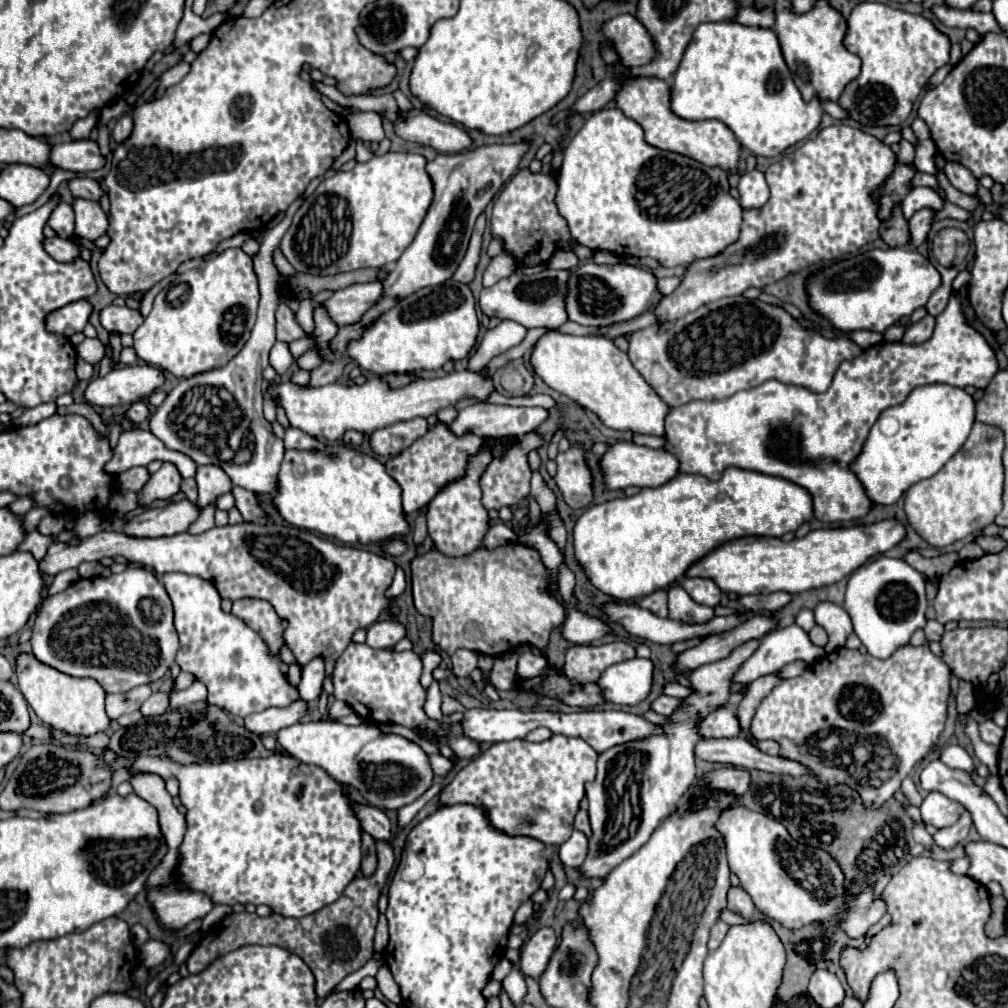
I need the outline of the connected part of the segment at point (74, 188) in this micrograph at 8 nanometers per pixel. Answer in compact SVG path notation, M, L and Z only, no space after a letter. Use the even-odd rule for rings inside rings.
M79 176L79 178L71 178L69 180L69 190L73 196L77 198L87 198L87 200L99 200L103 190L99 188L97 180L87 178L87 176Z

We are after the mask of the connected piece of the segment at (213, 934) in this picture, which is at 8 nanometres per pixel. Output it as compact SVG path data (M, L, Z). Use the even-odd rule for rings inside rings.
M377 842L377 854L379 854L379 866L377 872L369 878L357 876L341 894L341 898L325 908L321 908L315 914L309 914L305 918L285 918L281 914L269 914L265 918L249 912L229 914L219 924L213 924L209 932L195 944L193 954L187 958L187 968L191 974L197 974L205 970L217 956L229 954L241 946L247 944L261 944L261 946L281 946L289 952L303 958L303 962L313 970L315 974L315 990L319 998L325 998L333 992L333 988L351 972L359 970L371 956L373 956L373 936L377 926L377 900L381 896L381 890L387 886L387 878L393 870L393 850L385 842Z

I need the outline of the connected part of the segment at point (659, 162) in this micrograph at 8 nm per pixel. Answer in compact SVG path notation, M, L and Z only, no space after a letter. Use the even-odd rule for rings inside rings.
M619 108L595 112L565 148L555 204L559 214L567 220L571 238L577 244L591 250L607 250L617 256L649 256L667 268L717 256L717 252L723 252L729 244L739 240L743 224L743 208L729 194L725 170L709 168L681 154L649 146L643 140L643 128Z

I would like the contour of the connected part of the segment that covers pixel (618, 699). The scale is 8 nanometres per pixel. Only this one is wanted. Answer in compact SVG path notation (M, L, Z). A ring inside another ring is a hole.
M631 658L605 668L597 686L607 702L639 704L651 690L653 664L645 658Z

